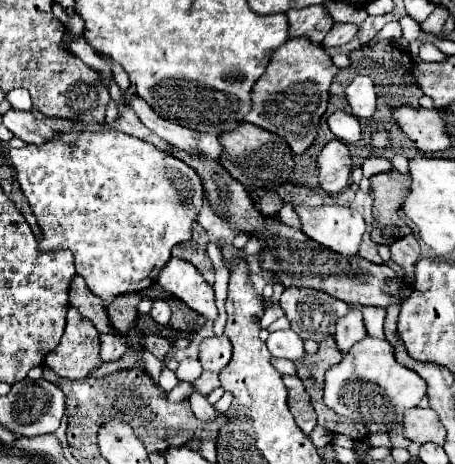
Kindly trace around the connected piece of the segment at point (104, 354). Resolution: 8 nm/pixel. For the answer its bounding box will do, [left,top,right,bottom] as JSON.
[99,334,139,362]

